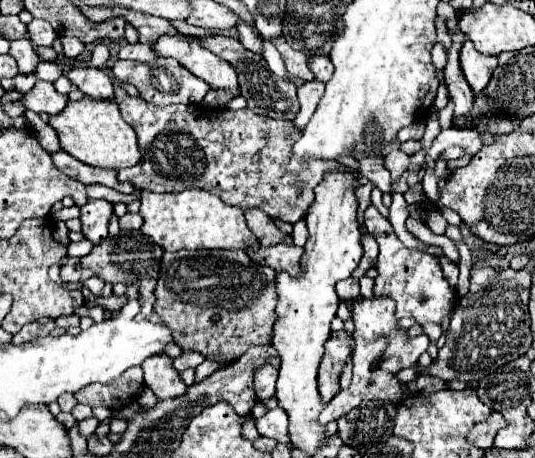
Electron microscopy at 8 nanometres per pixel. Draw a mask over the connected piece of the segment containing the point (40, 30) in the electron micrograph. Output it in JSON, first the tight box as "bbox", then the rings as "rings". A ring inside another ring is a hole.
{"bbox":[27,18,55,46],"rings":[[[33,18],[29,24],[27,24],[27,34],[29,34],[29,40],[35,44],[35,46],[53,46],[53,40],[55,40],[55,30],[49,22],[45,20],[37,20]]]}

